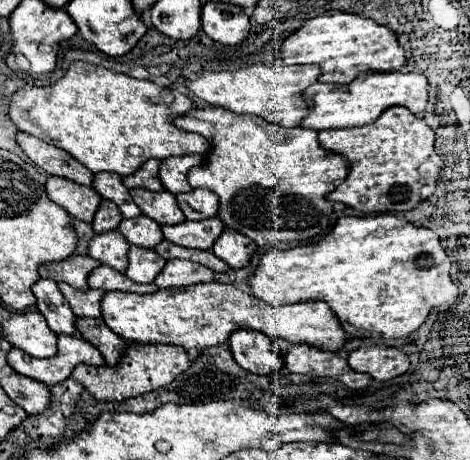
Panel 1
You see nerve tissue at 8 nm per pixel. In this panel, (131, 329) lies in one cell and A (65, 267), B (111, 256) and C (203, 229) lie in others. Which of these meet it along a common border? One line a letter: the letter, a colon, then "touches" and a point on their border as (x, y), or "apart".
A: apart
B: apart
C: apart

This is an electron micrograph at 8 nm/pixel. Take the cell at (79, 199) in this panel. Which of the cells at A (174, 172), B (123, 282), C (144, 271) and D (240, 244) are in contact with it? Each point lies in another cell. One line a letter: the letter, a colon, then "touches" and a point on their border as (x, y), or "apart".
A: apart
B: apart
C: apart
D: apart

